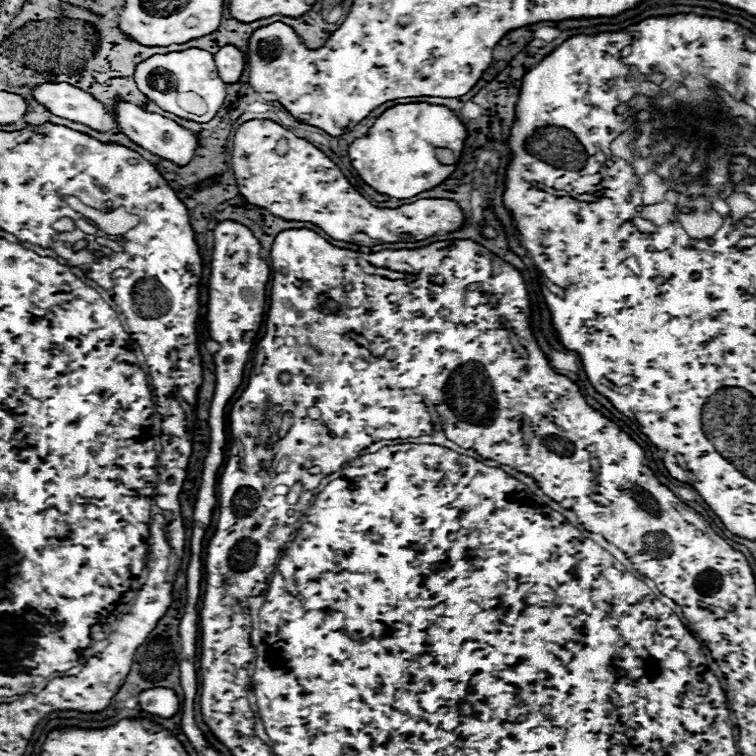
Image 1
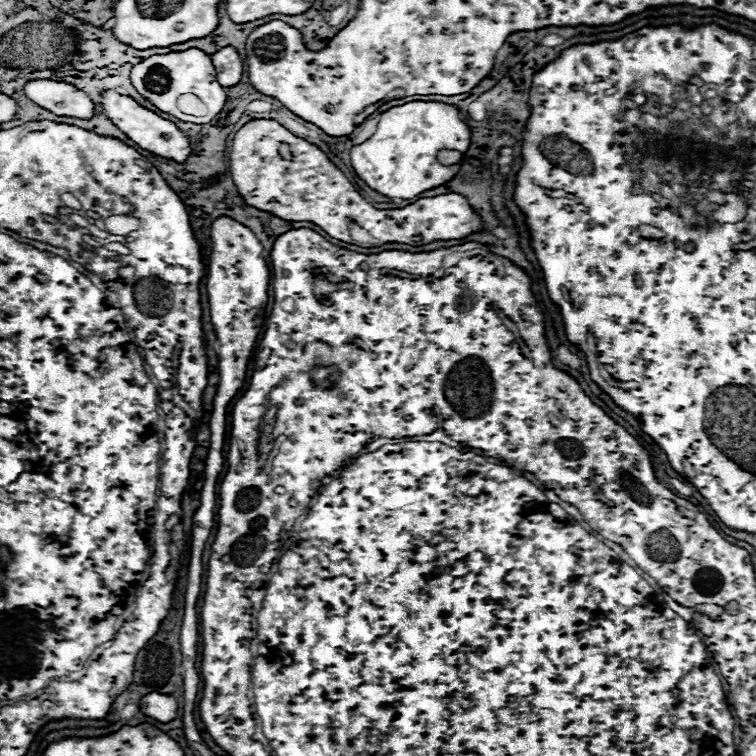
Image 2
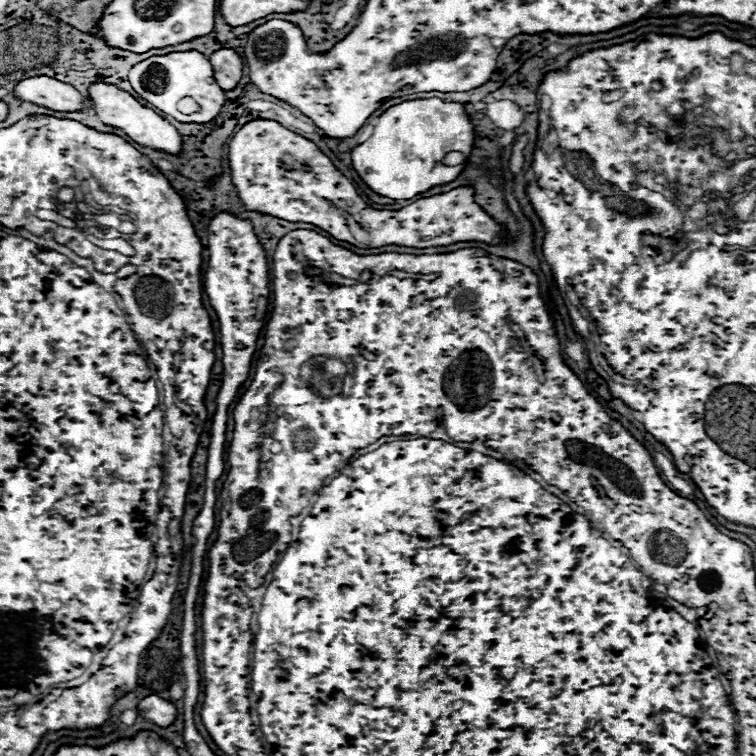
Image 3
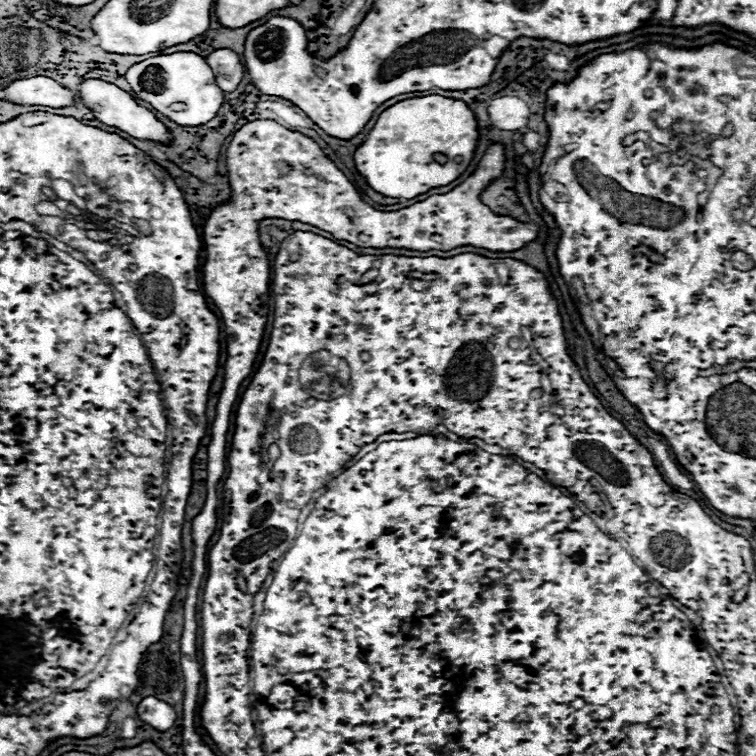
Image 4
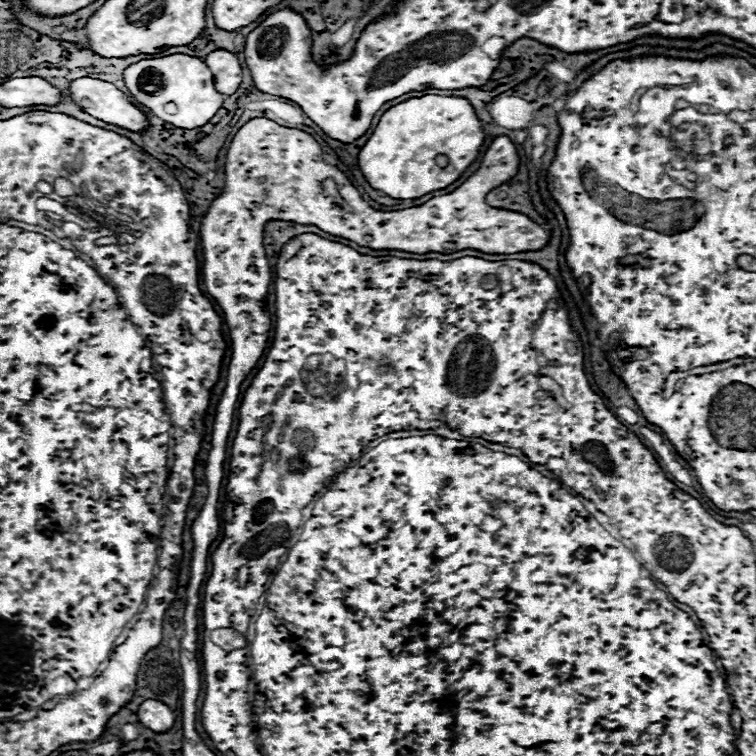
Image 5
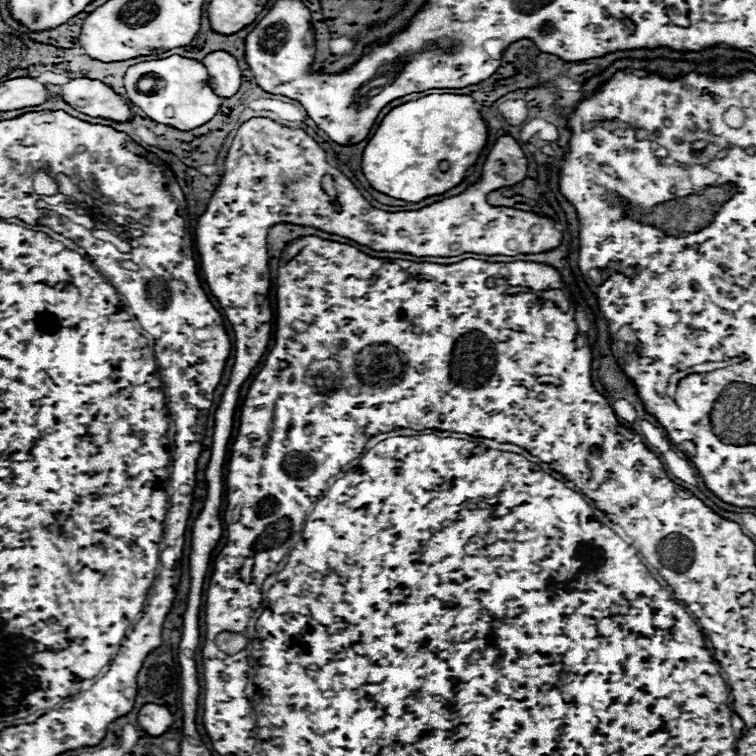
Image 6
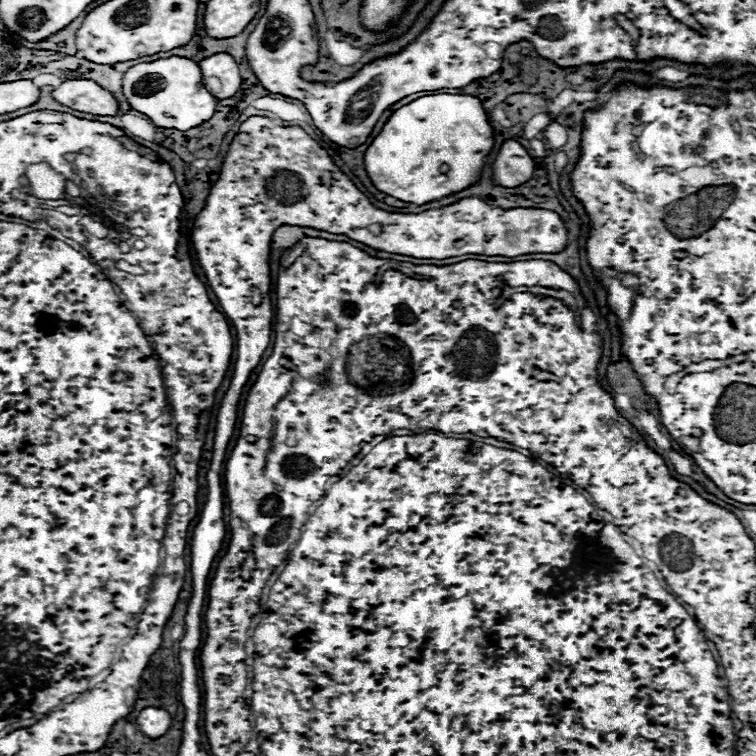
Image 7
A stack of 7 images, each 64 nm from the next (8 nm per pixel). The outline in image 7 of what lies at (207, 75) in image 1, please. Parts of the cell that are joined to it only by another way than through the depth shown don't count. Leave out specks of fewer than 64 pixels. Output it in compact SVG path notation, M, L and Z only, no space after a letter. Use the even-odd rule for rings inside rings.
M180 56L160 58L154 62L142 62L132 66L124 74L122 94L134 110L148 116L160 128L176 128L184 132L210 120L216 112L216 98L206 90L200 66Z

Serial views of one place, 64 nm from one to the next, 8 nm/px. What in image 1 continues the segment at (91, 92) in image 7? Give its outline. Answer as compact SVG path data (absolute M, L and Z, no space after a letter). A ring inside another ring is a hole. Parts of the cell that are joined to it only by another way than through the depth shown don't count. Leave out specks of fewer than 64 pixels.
M124 100L114 104L114 116L116 116L116 122L118 122L120 130L132 142L142 146L144 150L148 150L148 152L152 152L152 154L156 154L160 158L166 158L166 160L170 160L170 162L174 162L178 166L184 166L194 158L194 152L196 152L196 146L198 146L196 136L190 130L176 124L174 120L164 118L164 116L154 114L154 112L146 112L140 106L136 106L132 102L124 102Z

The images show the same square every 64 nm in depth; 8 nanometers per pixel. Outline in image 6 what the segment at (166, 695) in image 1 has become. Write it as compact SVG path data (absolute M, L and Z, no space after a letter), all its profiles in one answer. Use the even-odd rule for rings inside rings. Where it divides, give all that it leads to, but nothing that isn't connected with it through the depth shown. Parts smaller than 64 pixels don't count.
M144 704L138 712L138 726L150 734L150 736L160 736L172 726L174 718L166 706L158 704Z

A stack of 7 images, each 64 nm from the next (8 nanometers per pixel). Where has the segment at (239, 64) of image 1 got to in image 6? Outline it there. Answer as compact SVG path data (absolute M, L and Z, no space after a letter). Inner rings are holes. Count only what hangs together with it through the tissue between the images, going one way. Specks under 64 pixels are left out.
M218 50L218 52L208 54L202 62L208 70L208 76L214 80L216 84L214 90L216 94L220 94L220 98L230 98L232 94L238 92L242 84L242 76L240 76L238 62L232 54Z

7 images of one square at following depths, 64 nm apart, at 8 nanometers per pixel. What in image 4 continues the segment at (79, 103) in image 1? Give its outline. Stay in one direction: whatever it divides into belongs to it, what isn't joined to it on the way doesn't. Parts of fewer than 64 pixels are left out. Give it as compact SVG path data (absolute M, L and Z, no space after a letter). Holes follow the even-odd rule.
M32 76L32 78L20 78L10 82L4 88L4 100L12 104L24 104L24 106L50 106L50 108L62 108L72 104L74 94L60 86L58 82L46 78L46 76Z

